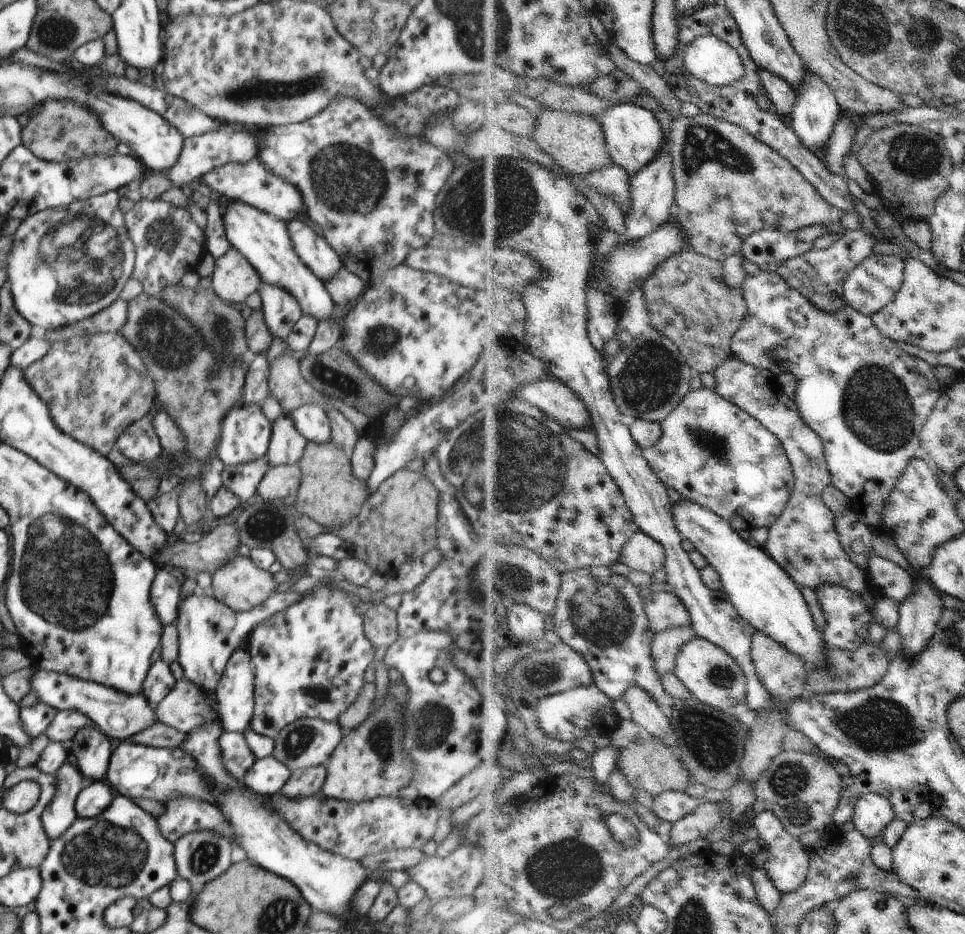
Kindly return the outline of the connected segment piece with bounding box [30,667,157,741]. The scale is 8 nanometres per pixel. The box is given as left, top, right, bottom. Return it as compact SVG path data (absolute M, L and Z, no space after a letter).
M40 667L34 670L30 678L32 691L38 696L40 703L50 705L58 711L78 710L88 716L110 738L124 741L134 734L150 728L157 721L153 709L143 692L138 694L124 694L116 688L110 688L92 681L69 677L67 674L50 672Z

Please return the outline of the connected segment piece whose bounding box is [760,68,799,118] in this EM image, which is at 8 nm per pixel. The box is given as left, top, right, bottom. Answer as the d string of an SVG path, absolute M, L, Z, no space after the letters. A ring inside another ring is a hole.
M760 68L760 74L765 83L766 94L773 104L773 111L780 118L788 115L792 117L799 102L799 95L794 86L784 76L774 74L766 68Z

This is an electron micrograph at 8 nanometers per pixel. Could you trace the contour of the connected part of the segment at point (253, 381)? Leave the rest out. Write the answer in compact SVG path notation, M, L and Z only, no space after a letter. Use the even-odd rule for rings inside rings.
M258 352L255 359L246 370L246 378L243 386L242 403L262 405L264 398L269 393L269 365L266 358L267 352Z

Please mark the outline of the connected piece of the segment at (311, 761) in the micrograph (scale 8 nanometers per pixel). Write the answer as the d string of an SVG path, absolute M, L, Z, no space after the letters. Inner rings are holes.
M300 718L285 726L278 734L273 752L274 758L286 764L291 771L324 765L342 740L339 722L328 722L322 718Z

